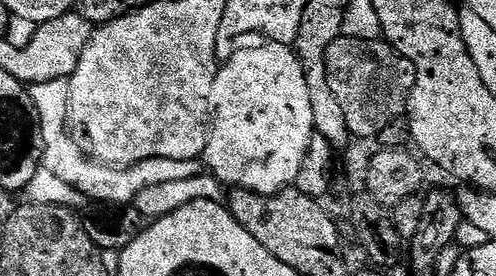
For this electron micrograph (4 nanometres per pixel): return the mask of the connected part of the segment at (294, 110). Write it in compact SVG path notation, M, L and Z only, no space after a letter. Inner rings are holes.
M258 42L255 48L239 47L219 67L214 83L212 127L206 140L204 164L209 175L215 176L223 186L234 190L243 188L265 196L286 191L293 185L296 174L300 174L304 154L308 154L308 142L315 135L308 82L293 47L273 42Z

